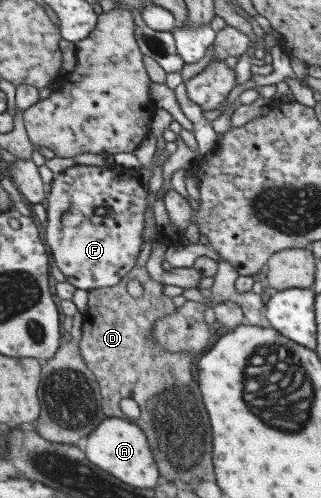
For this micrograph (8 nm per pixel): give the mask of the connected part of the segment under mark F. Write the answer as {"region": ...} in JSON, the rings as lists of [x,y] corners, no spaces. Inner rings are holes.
{"region":[[[75,164],[66,170],[53,175],[50,183],[50,191],[45,196],[46,226],[44,227],[44,243],[50,249],[52,261],[64,275],[66,281],[76,290],[88,290],[110,287],[125,276],[136,263],[136,257],[142,247],[142,229],[144,229],[144,208],[146,205],[146,194],[138,179],[138,175],[129,178],[122,175],[118,165],[112,171],[109,168]],[[98,207],[109,211],[100,215],[96,212]]]}

